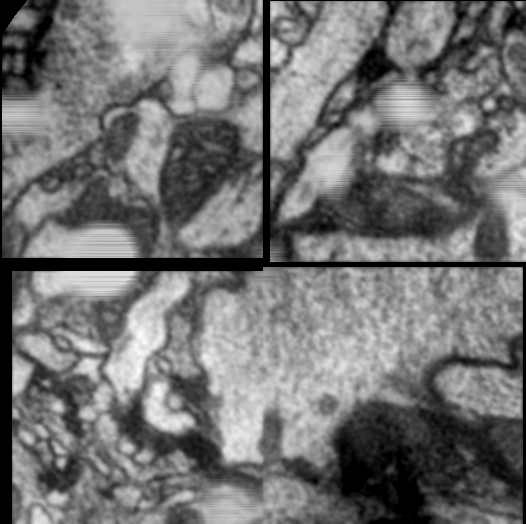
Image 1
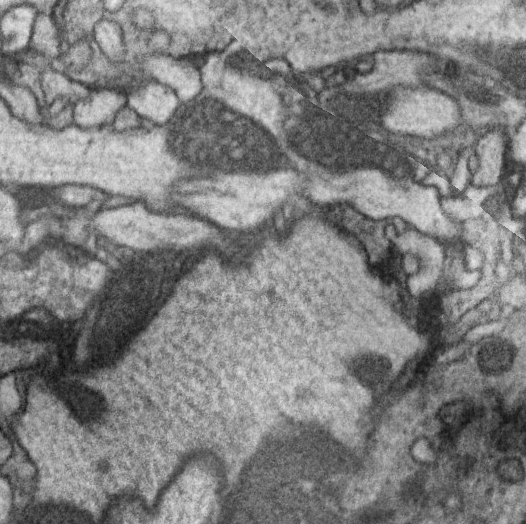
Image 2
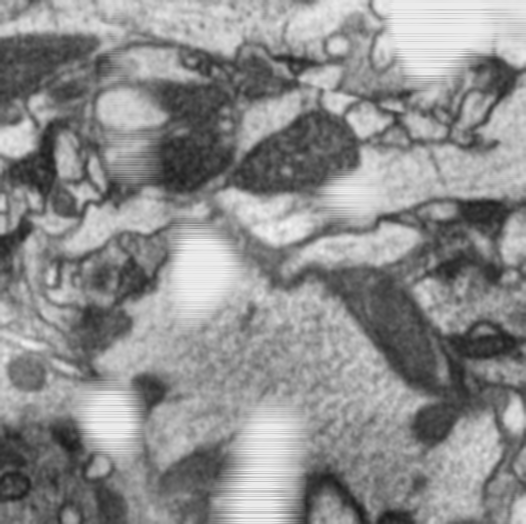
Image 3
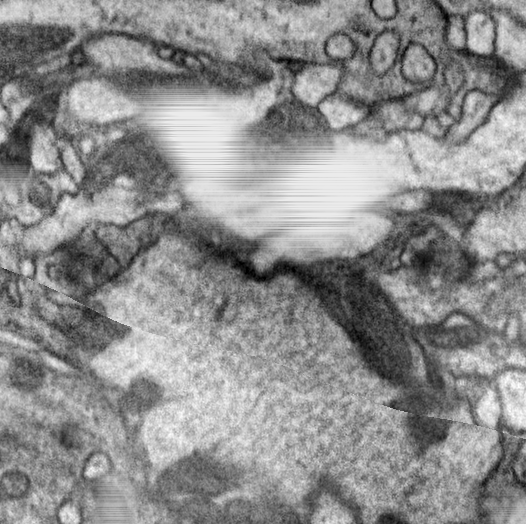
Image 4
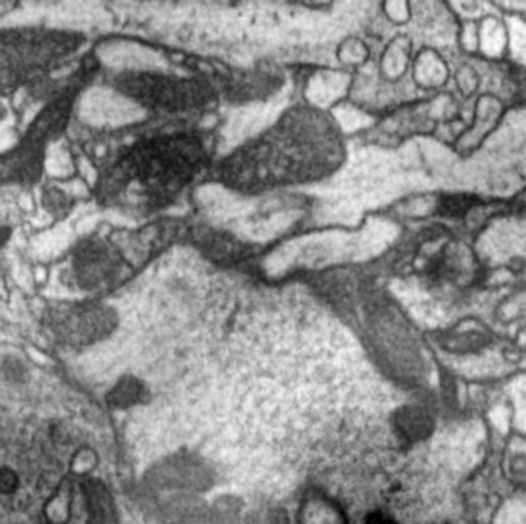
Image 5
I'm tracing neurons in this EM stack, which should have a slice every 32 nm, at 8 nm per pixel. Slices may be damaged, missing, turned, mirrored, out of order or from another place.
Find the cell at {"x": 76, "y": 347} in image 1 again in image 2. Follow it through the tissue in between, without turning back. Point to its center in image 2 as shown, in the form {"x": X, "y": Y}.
{"x": 461, "y": 178}

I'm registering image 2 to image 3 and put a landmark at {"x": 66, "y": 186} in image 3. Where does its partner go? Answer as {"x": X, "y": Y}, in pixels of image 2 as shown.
{"x": 488, "y": 192}

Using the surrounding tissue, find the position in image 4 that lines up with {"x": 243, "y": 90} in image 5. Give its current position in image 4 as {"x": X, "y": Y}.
{"x": 231, "y": 85}

